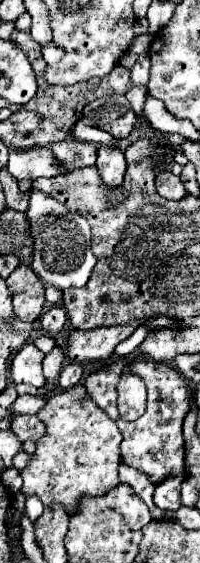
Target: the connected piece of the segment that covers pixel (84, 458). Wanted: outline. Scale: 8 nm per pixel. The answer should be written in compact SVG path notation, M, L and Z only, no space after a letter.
M83 385L49 397L37 417L45 423L47 433L37 441L37 453L21 471L25 481L21 489L23 495L39 497L45 507L59 505L71 517L79 509L83 497L107 495L107 491L121 483L117 473L121 461L121 433L117 423L95 407L95 401L87 395Z

